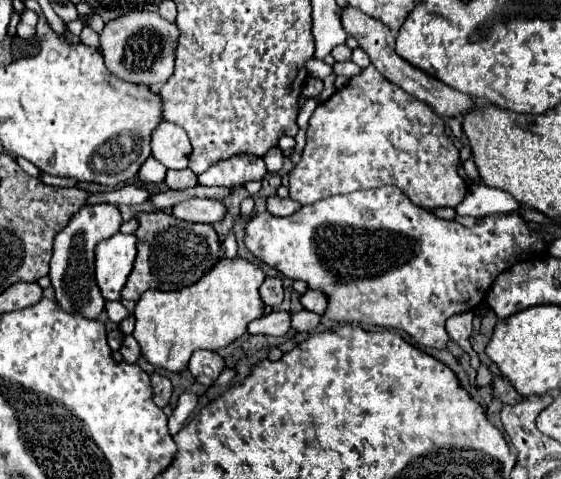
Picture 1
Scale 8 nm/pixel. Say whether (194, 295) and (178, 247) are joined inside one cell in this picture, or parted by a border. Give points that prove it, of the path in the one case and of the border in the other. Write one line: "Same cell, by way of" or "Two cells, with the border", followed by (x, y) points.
Two cells, with the border (136, 303), (147, 290), (175, 291), (196, 284), (203, 276), (208, 275), (220, 263), (222, 258)

